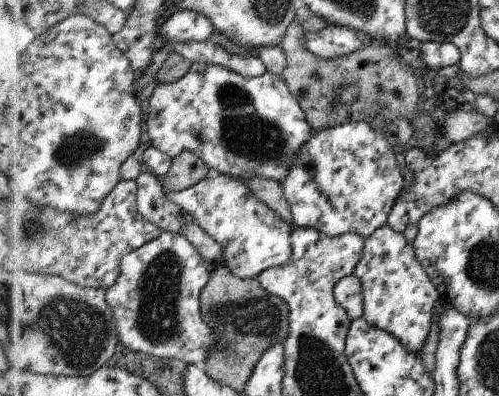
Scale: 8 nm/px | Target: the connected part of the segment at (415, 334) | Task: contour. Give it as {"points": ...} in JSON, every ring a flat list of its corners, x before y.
{"points":[[385,224,365,240,363,258,354,270,362,284,363,317,371,326,390,331,409,352,419,356,431,330,435,302,441,298,438,287,415,258,414,246,407,242,402,232]]}

